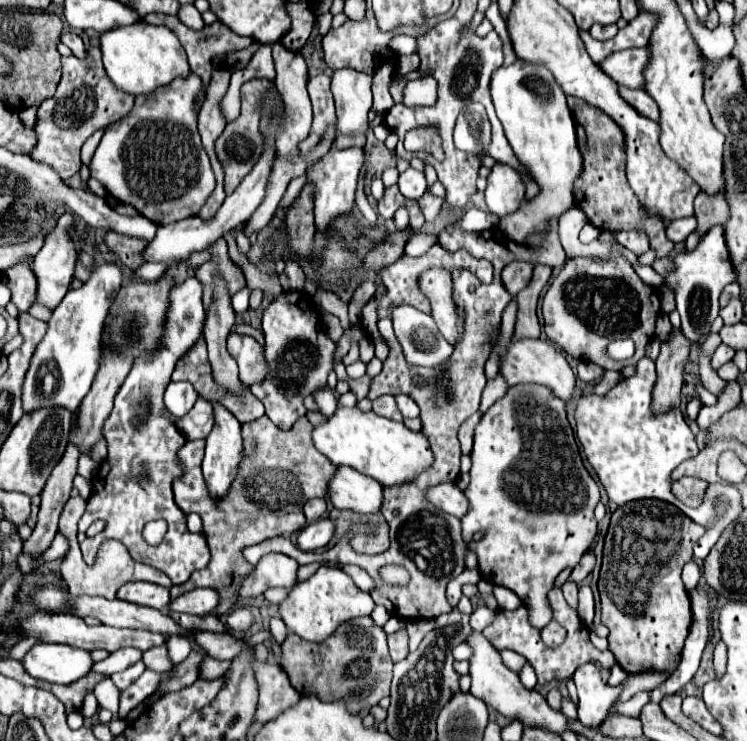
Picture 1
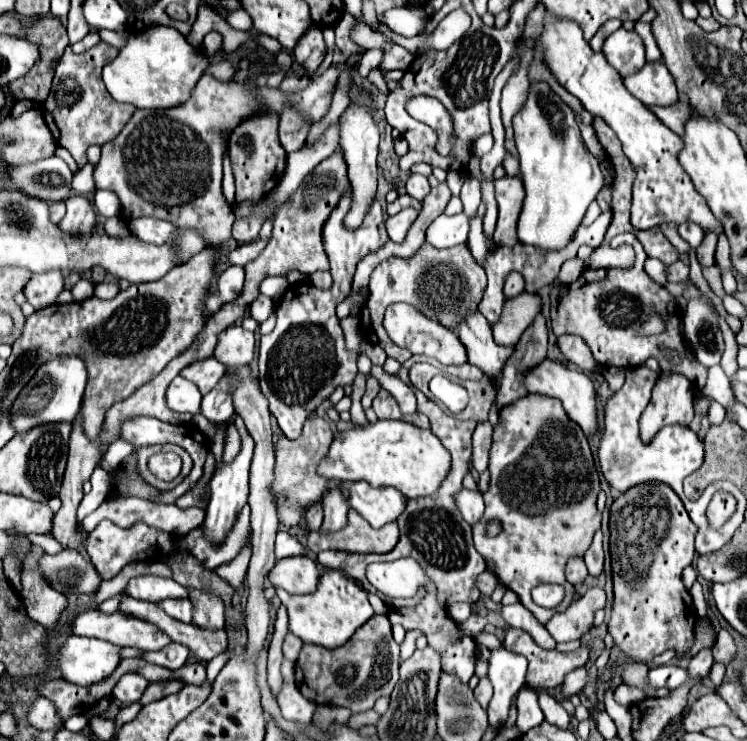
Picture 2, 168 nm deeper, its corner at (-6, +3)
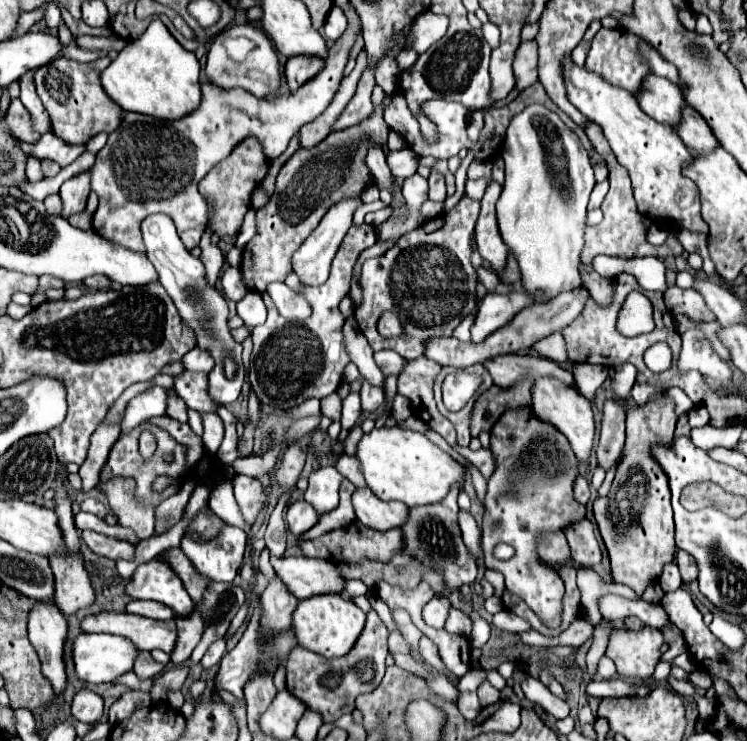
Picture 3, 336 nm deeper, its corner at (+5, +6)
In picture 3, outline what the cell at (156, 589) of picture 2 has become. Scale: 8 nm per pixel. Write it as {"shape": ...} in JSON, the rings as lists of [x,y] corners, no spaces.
{"shape":[[[153,558],[151,562],[137,566],[125,592],[131,598],[163,602],[173,608],[175,616],[187,616],[193,610],[193,600],[185,592],[181,580],[161,558]]]}

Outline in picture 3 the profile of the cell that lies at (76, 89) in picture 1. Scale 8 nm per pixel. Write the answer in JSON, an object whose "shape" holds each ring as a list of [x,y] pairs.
{"shape":[[[57,58],[49,66],[41,66],[35,72],[37,94],[49,112],[51,130],[67,144],[87,144],[99,132],[113,132],[121,124],[123,110],[117,106],[103,90],[99,82],[99,72],[109,64],[109,58],[99,58],[87,64],[69,58]]]}

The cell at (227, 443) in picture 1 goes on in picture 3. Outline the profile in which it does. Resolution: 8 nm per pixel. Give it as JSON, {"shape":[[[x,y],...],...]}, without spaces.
{"shape":[[[225,524],[211,540],[199,540],[195,534],[185,534],[181,540],[181,550],[193,566],[213,582],[233,582],[245,554],[245,546],[247,534],[231,524]]]}

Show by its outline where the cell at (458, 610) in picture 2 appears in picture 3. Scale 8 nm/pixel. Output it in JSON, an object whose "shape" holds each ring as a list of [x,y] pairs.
{"shape":[[[435,596],[425,608],[423,608],[423,618],[429,626],[433,628],[443,628],[445,620],[449,616],[451,610],[451,602],[445,596]]]}

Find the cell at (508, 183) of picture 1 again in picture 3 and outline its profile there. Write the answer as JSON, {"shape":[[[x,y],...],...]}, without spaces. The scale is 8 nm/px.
{"shape":[[[491,182],[481,200],[481,216],[475,226],[475,240],[477,240],[477,252],[485,260],[489,260],[497,270],[503,270],[509,248],[505,246],[501,232],[497,228],[495,204],[499,200],[499,194],[501,194],[501,184]]]}

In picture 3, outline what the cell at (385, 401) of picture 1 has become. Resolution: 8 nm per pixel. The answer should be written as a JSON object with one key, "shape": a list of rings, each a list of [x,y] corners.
{"shape":[[[365,382],[363,388],[361,388],[361,408],[365,412],[375,412],[383,402],[385,402],[383,390],[377,390],[375,386]]]}

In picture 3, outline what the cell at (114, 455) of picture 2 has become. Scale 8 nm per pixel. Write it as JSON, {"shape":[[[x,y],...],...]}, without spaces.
{"shape":[[[153,386],[141,394],[137,394],[133,400],[129,400],[127,410],[125,410],[125,418],[121,422],[121,430],[127,434],[131,432],[137,424],[145,422],[147,418],[153,416],[165,416],[167,410],[167,400],[169,400],[169,392],[163,386]]]}

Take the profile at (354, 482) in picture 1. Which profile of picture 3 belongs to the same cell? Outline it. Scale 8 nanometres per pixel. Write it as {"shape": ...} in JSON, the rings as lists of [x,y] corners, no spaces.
{"shape":[[[367,486],[353,492],[353,508],[357,520],[373,530],[389,530],[401,526],[409,510],[403,502],[379,500]]]}

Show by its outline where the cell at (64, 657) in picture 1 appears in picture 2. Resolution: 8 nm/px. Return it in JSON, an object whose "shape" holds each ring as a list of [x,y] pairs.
{"shape":[[[70,635],[60,649],[62,677],[76,685],[100,683],[122,661],[120,649],[120,645],[112,645],[110,641]]]}

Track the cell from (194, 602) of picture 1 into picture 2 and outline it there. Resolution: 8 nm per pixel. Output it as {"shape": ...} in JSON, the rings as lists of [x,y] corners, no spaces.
{"shape":[[[164,599],[158,603],[158,607],[168,613],[168,617],[182,621],[182,623],[190,623],[192,621],[192,603],[190,599]]]}

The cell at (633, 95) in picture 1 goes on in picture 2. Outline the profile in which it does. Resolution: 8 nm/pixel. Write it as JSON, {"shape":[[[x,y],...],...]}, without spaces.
{"shape":[[[678,101],[670,107],[652,107],[652,113],[666,125],[670,127],[674,133],[678,133],[680,137],[684,135],[684,121],[688,121],[688,117],[692,117],[692,107],[688,101]]]}

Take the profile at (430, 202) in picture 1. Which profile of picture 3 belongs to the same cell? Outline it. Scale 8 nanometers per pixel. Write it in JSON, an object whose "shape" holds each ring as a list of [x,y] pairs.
{"shape":[[[431,170],[431,176],[429,176],[429,200],[433,202],[445,200],[445,178],[435,170]]]}

